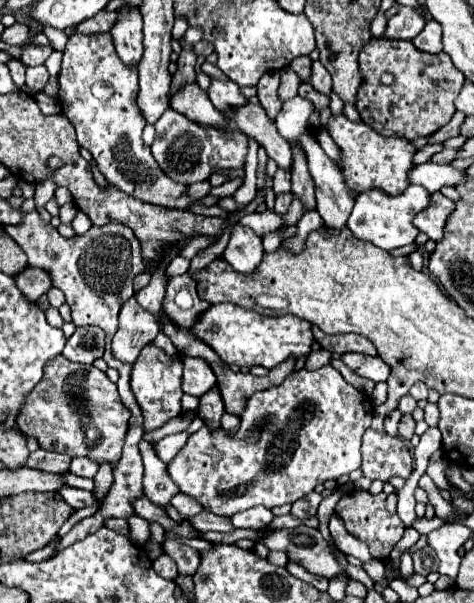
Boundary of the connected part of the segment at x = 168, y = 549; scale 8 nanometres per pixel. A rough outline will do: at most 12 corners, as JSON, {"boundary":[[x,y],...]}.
{"boundary":[[166,539],[164,553],[178,573],[194,575],[200,555],[184,543]]}

